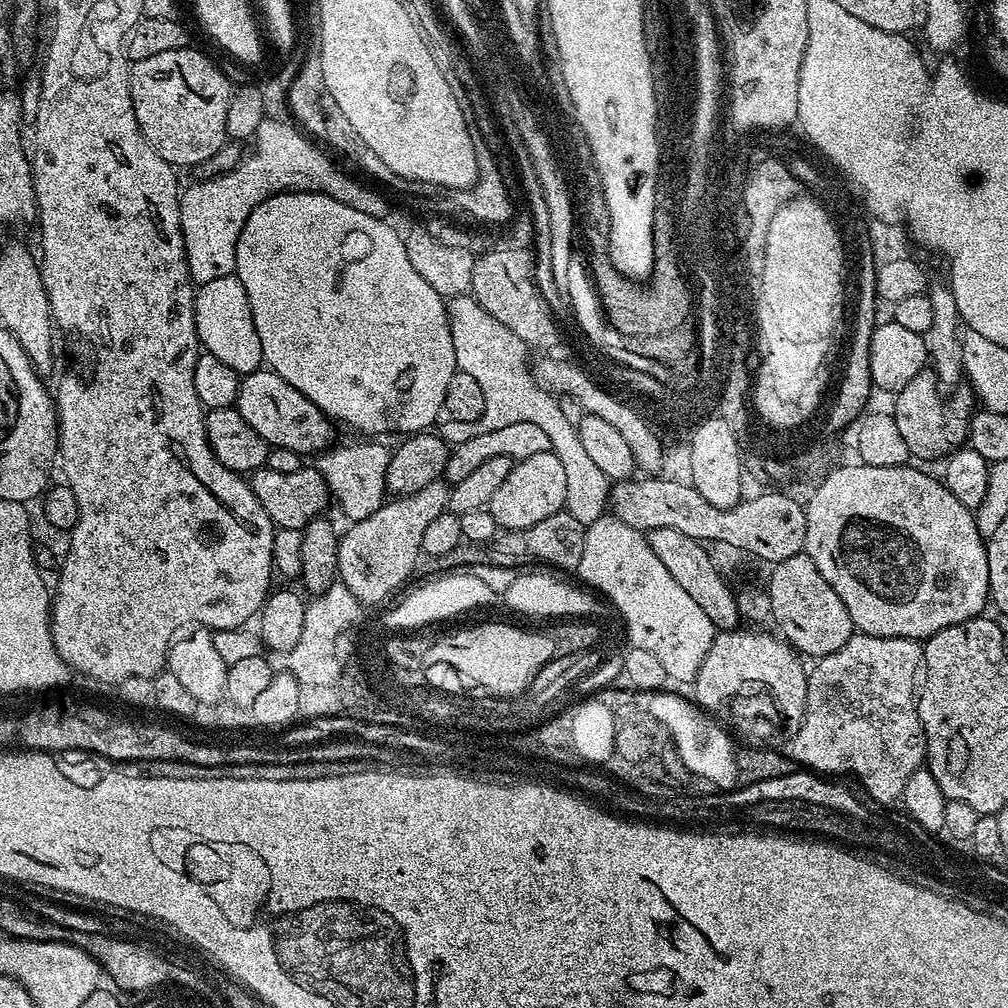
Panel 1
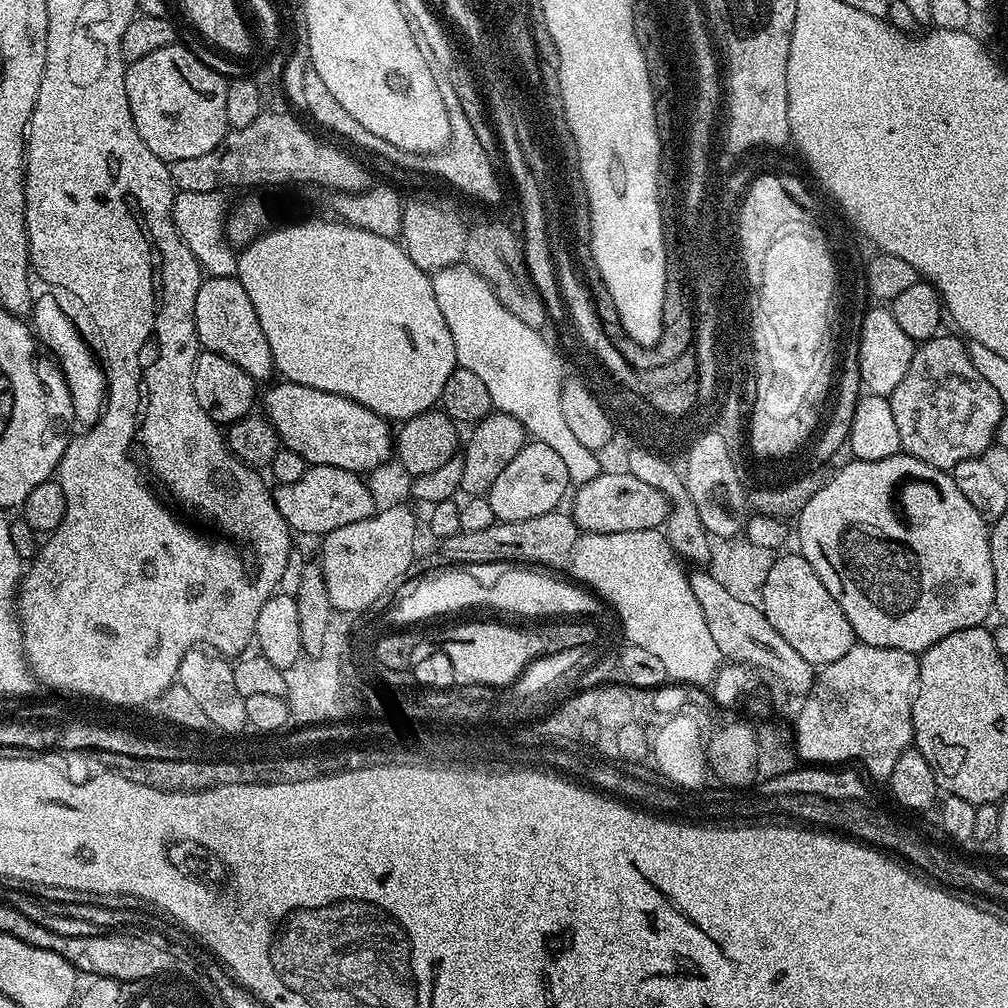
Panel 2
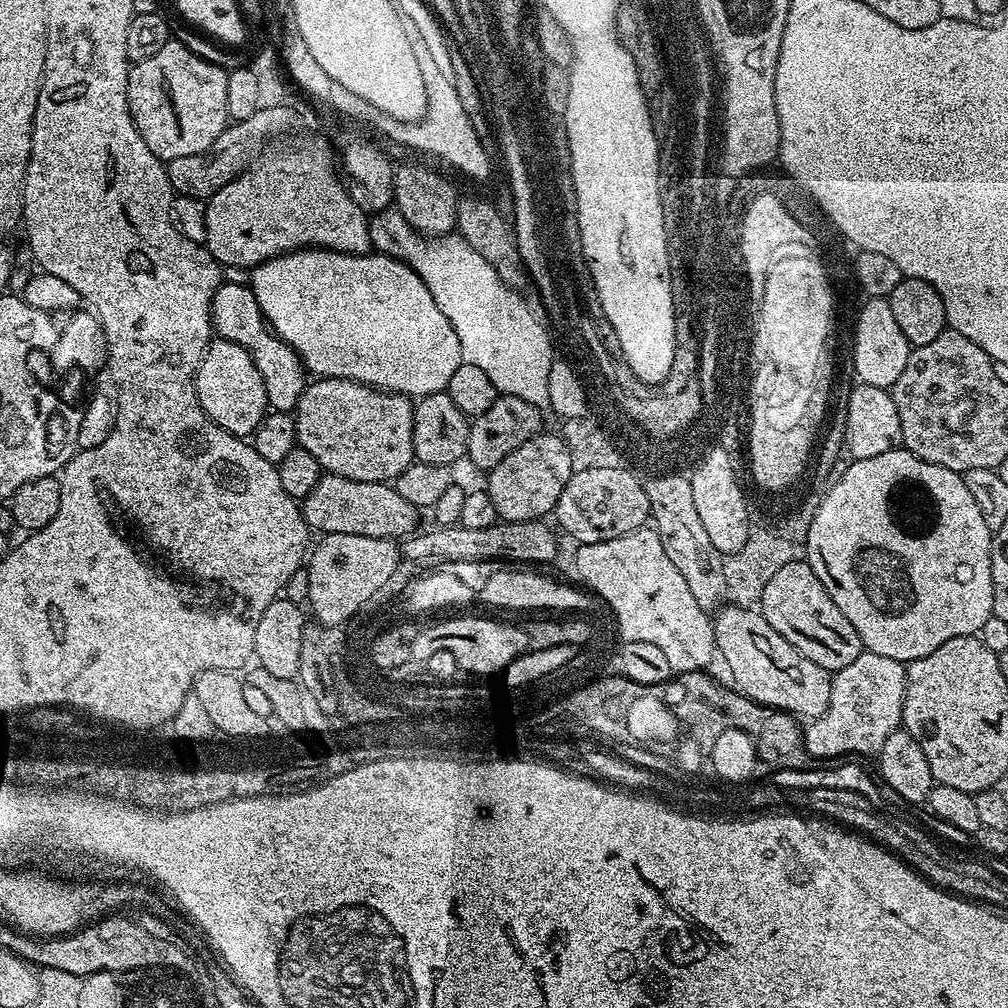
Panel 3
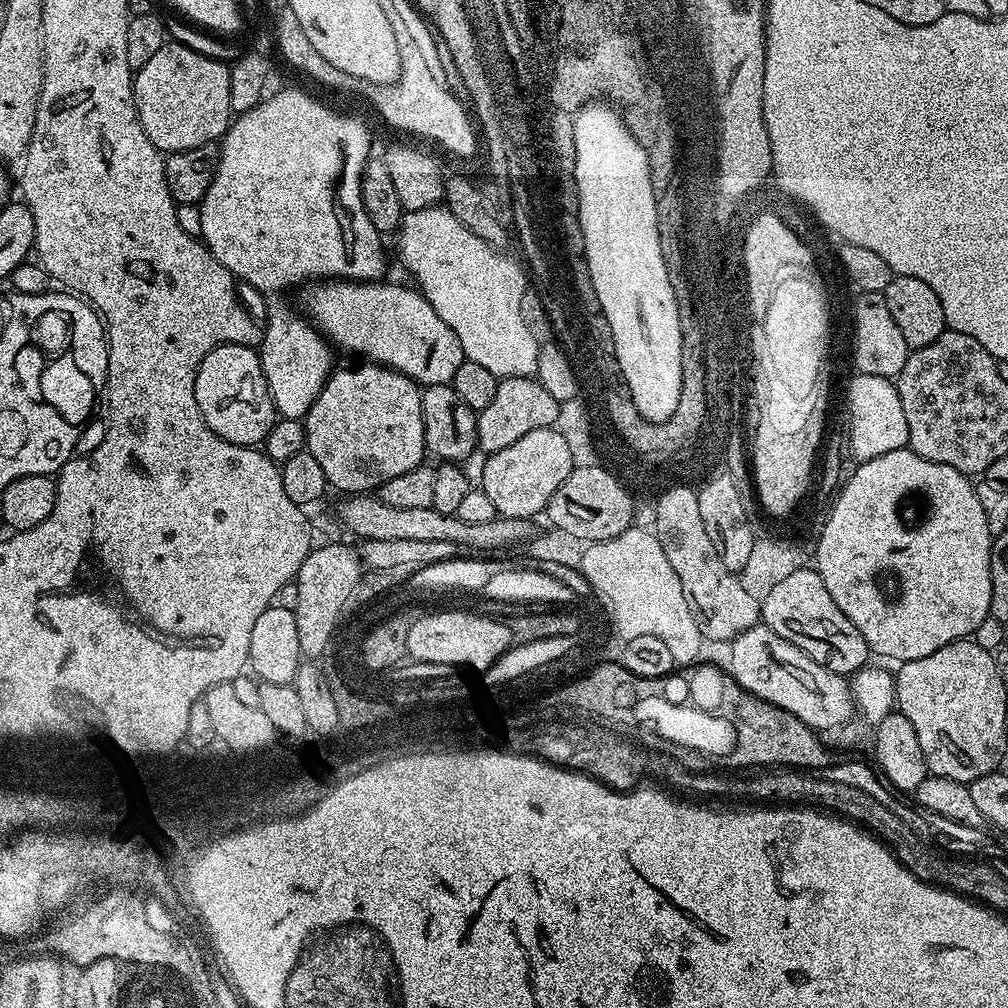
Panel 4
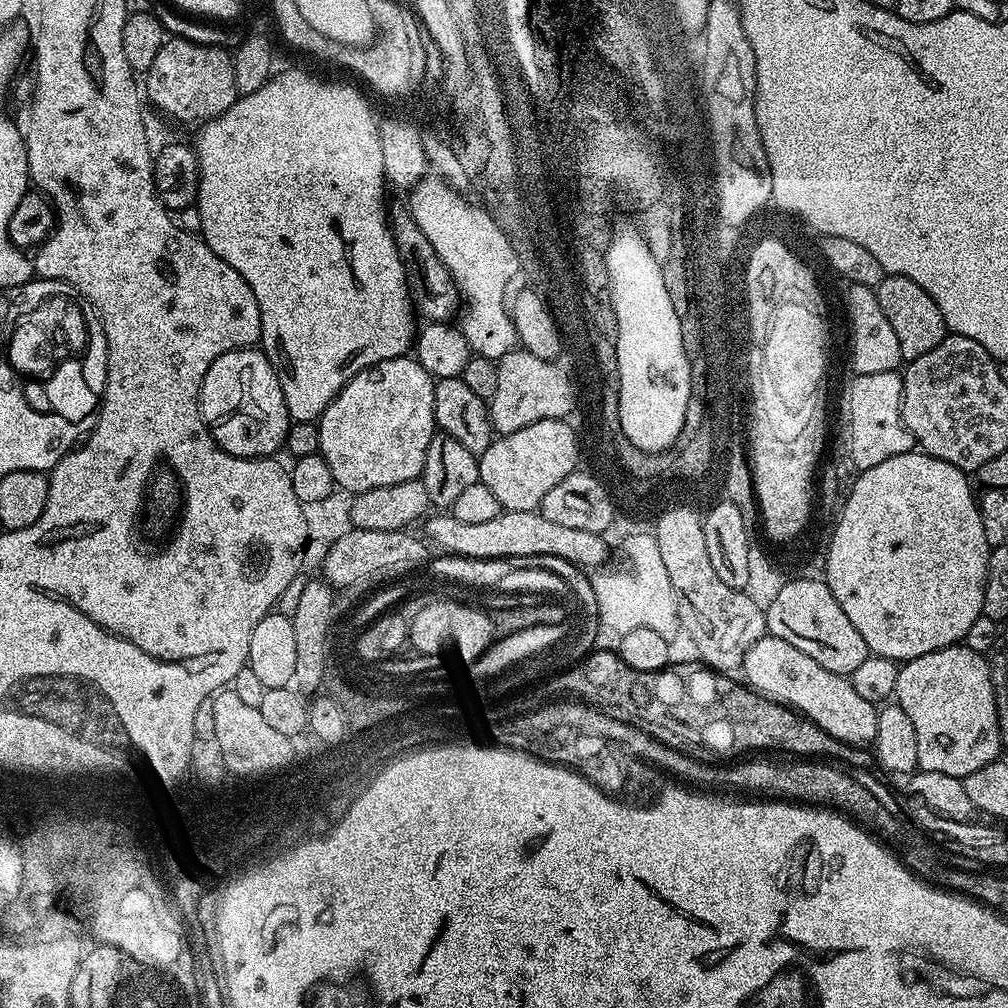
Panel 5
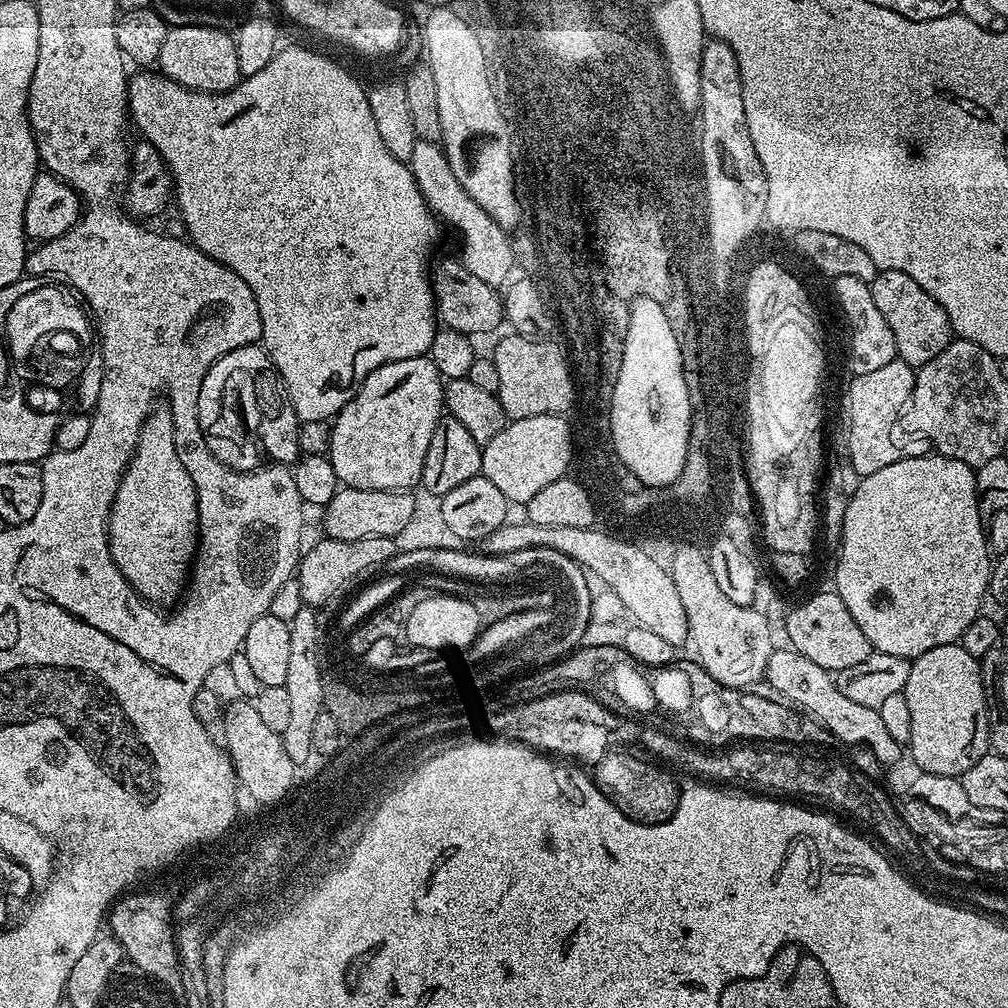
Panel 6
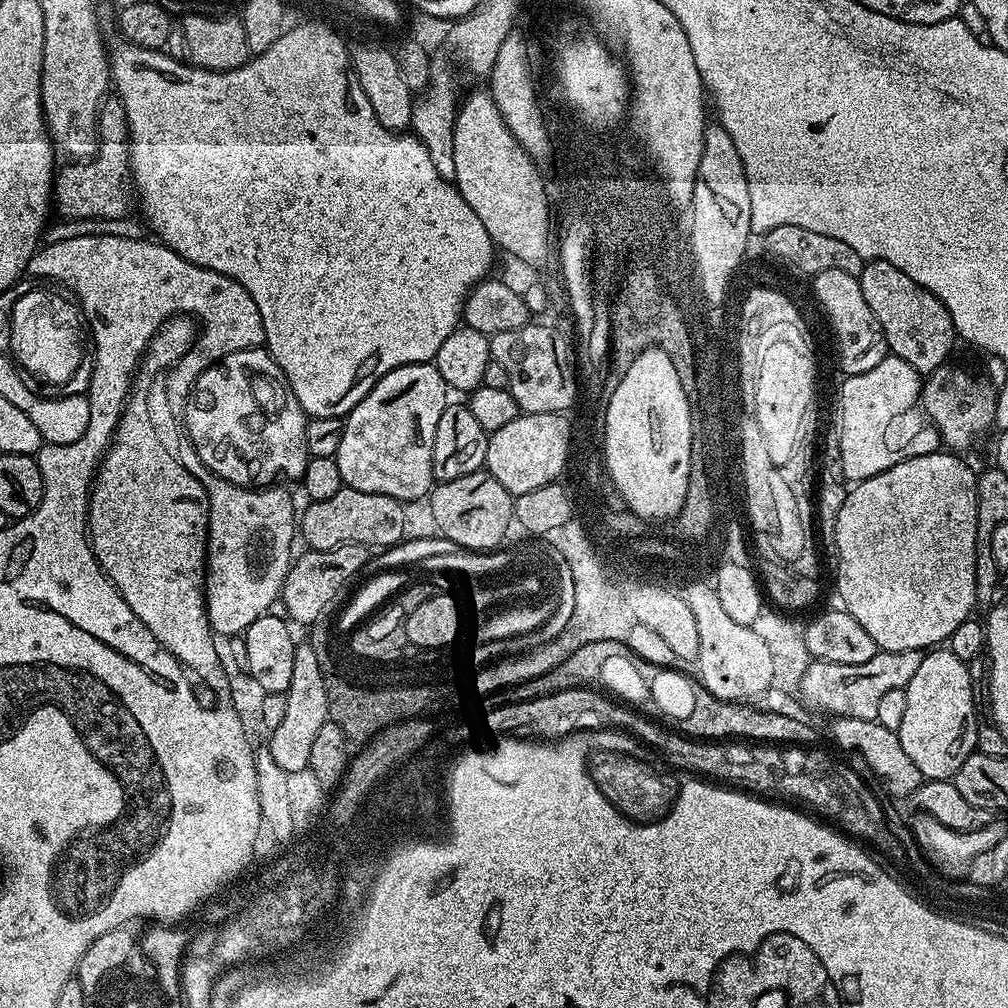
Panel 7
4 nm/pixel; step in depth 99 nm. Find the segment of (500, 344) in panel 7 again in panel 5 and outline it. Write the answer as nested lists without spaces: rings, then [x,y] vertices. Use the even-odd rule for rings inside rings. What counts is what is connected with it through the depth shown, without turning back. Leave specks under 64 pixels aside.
[[[513,350],[497,360],[498,387],[488,405],[493,433],[505,436],[514,434],[514,430],[522,430],[522,426],[534,426],[534,422],[571,417],[571,412],[573,414],[577,407],[578,396],[575,391],[572,393],[572,384],[560,366],[523,350]]]

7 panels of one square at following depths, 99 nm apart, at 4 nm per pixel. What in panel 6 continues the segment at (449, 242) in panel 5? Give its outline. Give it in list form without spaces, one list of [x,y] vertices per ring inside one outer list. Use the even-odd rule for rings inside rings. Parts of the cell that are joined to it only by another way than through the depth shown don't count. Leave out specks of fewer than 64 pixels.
[[[417,139],[414,154],[406,161],[408,168],[414,174],[418,190],[428,204],[428,209],[436,215],[437,221],[449,224],[460,235],[459,259],[466,270],[474,274],[474,278],[482,278],[482,282],[500,286],[513,275],[512,244],[508,241],[509,233],[466,194],[462,182],[454,178],[454,170],[450,170],[450,162],[446,158],[443,147],[431,140]]]

